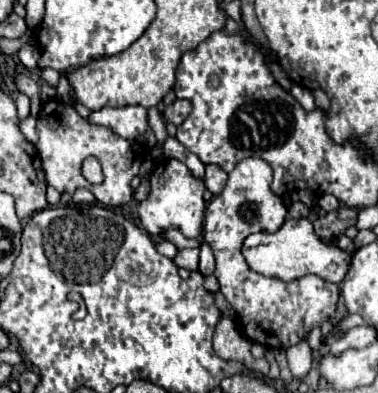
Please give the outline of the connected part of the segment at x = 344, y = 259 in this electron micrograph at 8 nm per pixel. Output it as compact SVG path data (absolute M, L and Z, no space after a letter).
M286 218L286 222L280 226L278 232L256 232L248 236L242 244L242 256L246 264L262 274L262 276L272 276L280 278L284 282L296 280L306 274L318 274L320 278L328 282L342 282L346 272L348 272L348 260L350 254L342 252L338 246L322 242L316 234L308 218Z

